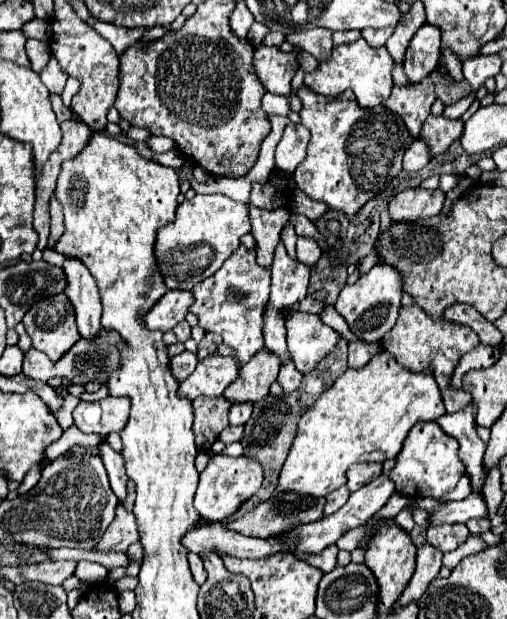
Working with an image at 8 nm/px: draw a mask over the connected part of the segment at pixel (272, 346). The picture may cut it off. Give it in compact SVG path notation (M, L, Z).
M267 306L267 326L265 326L265 346L279 358L281 364L291 362L291 354L287 350L285 344L285 324L279 316L279 310L271 310L271 306Z

